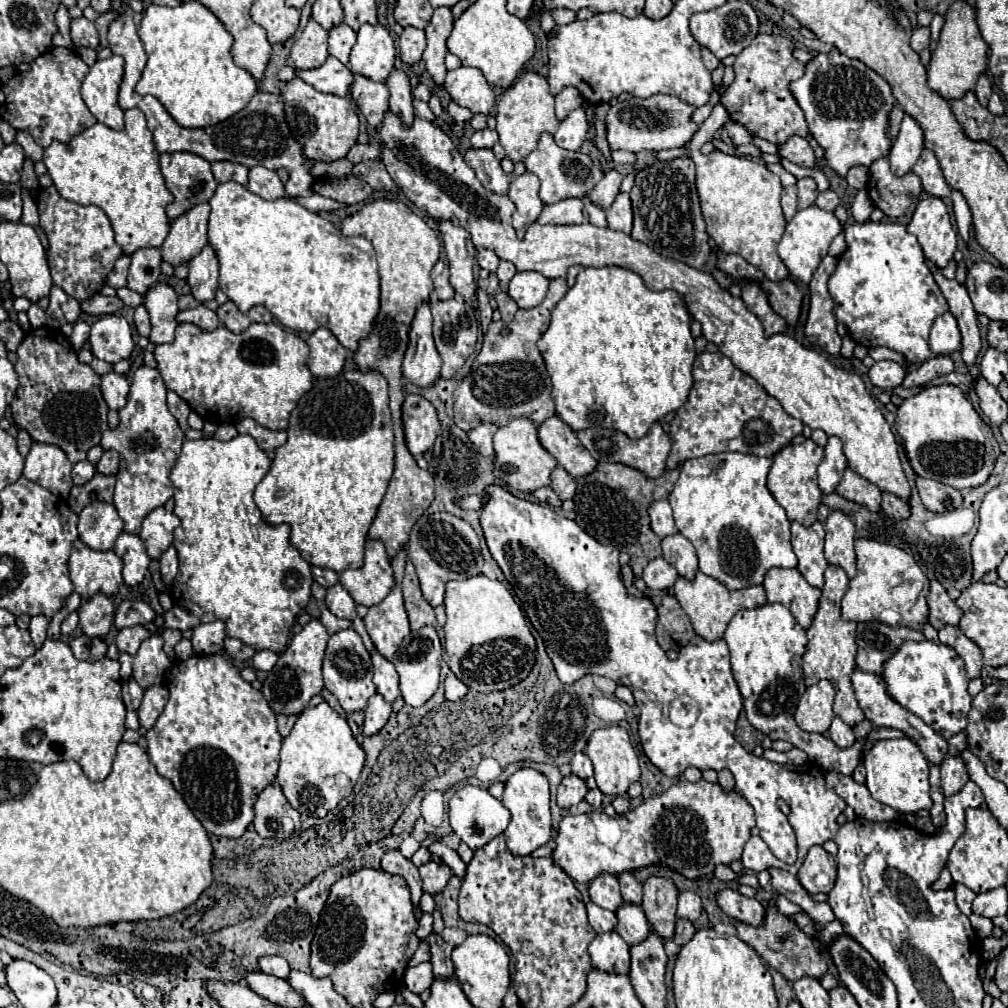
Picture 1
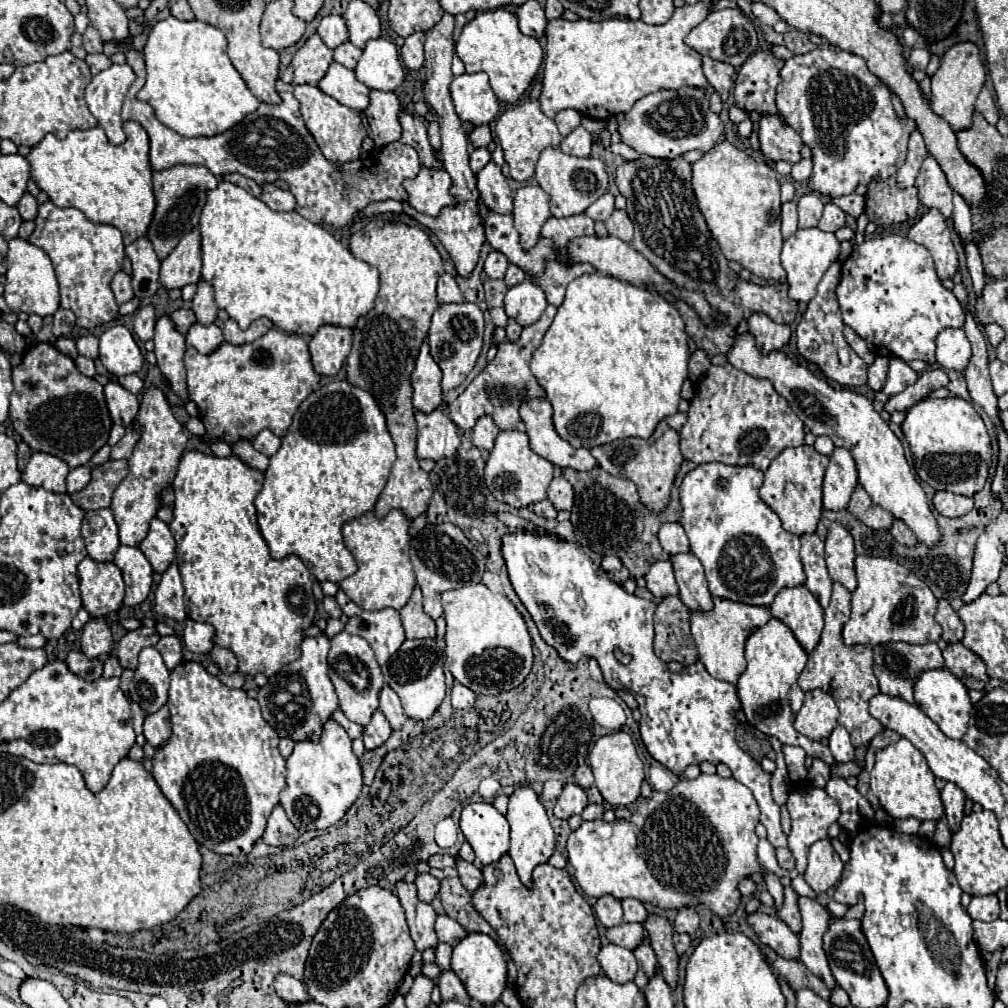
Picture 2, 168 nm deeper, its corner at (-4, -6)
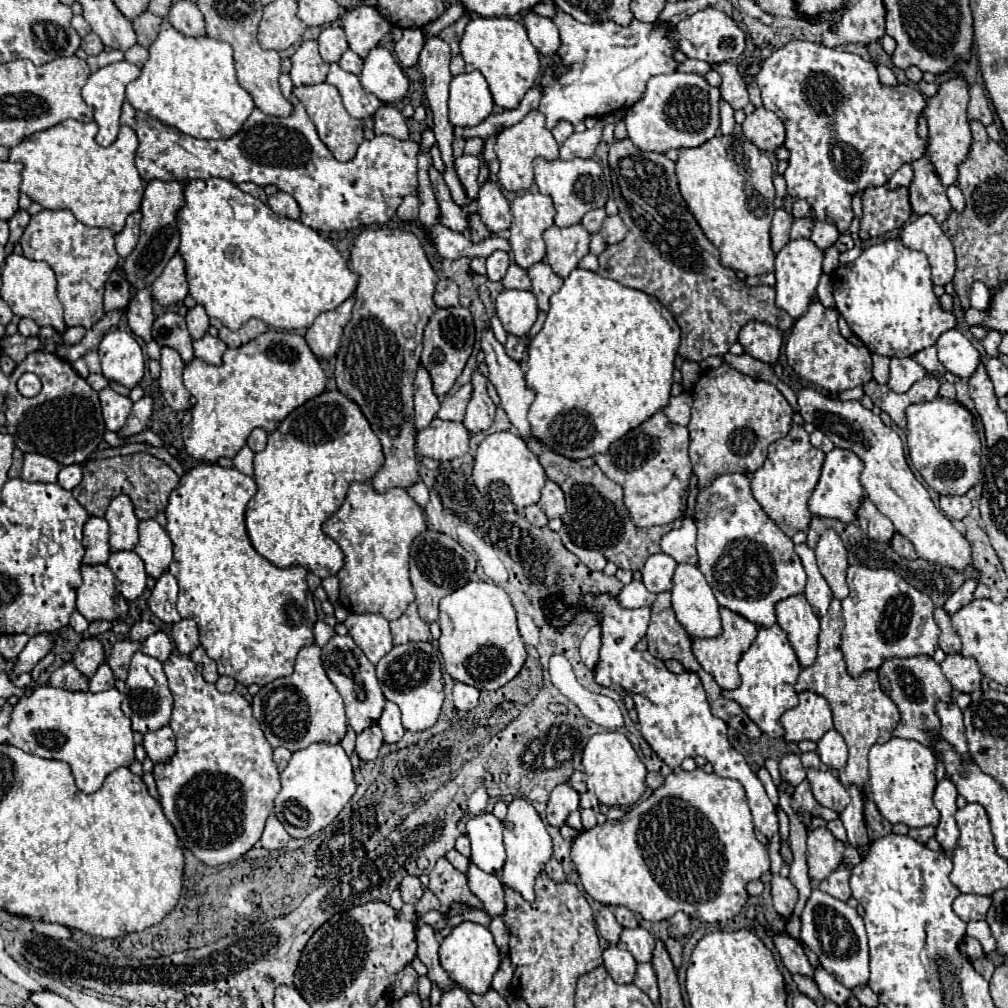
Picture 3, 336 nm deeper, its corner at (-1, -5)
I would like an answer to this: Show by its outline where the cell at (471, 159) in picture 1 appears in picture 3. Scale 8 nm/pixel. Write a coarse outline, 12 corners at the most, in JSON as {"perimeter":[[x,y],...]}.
{"perimeter":[[494,182],[480,186],[478,214],[492,234],[510,228],[510,204]]}

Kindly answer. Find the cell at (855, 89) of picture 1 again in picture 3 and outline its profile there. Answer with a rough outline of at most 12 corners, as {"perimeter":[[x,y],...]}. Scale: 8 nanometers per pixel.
{"perimeter":[[788,42],[756,74],[788,194],[846,232],[852,196],[924,156],[938,91]]}

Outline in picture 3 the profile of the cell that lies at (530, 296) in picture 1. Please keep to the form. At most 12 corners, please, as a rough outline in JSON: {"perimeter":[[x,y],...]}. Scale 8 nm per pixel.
{"perimeter":[[504,290],[496,316],[522,338],[538,316],[536,296]]}

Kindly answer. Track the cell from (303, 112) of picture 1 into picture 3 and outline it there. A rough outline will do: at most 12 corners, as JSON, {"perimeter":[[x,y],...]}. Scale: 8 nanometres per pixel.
{"perimeter":[[322,82],[294,88],[320,140],[340,162],[364,140],[338,90]]}

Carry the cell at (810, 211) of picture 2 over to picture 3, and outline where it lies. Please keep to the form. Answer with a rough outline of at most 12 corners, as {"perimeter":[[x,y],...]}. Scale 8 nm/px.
{"perimeter":[[794,220],[790,238],[808,238],[814,222]]}

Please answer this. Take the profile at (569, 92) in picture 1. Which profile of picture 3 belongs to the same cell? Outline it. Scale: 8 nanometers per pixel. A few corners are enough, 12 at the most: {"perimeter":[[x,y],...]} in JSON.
{"perimeter":[[558,122],[552,130],[552,136],[562,144],[572,132],[570,122]]}

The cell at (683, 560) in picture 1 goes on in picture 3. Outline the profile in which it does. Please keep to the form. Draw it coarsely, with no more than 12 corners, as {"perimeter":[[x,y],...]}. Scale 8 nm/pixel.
{"perimeter":[[676,566],[672,608],[690,638],[722,634],[698,566]]}

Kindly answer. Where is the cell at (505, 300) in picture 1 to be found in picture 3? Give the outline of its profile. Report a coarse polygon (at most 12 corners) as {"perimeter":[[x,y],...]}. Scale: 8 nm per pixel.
{"perimeter":[[508,336],[506,354],[522,362],[526,340]]}

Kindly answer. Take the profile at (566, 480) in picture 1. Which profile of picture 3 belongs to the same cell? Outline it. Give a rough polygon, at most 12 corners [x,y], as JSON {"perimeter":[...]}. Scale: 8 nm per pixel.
{"perimeter":[[546,480],[538,506],[548,518],[566,514],[560,486]]}

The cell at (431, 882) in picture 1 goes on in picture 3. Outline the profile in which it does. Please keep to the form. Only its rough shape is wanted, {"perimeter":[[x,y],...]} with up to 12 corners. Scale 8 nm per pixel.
{"perimeter":[[416,876],[400,882],[400,896],[406,904],[416,904],[422,886]]}

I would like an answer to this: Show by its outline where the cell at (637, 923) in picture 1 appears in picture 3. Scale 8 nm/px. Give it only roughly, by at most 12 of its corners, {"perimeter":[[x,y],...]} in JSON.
{"perimeter":[[650,962],[638,964],[634,984],[658,1004],[656,974]]}

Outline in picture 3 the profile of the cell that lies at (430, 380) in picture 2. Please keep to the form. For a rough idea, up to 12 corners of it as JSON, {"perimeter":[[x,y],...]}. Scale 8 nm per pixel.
{"perimeter":[[430,374],[414,382],[414,426],[424,430],[440,408]]}

